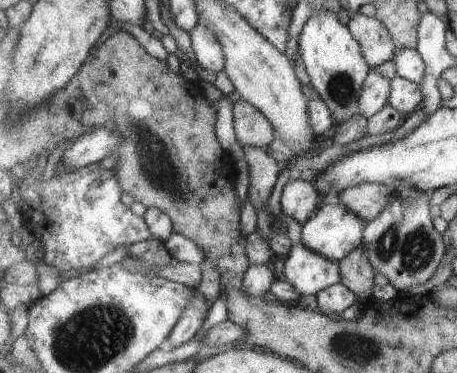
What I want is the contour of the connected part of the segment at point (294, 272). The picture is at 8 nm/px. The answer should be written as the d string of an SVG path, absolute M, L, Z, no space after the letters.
M289 217L287 221L291 221L288 234L294 241L284 269L287 280L296 285L303 296L317 296L320 291L341 282L342 262L308 248L304 242L304 224Z

